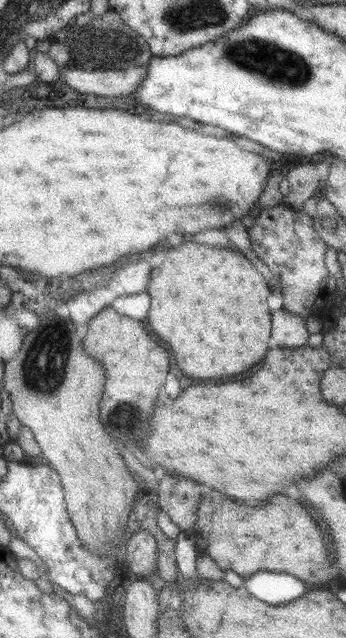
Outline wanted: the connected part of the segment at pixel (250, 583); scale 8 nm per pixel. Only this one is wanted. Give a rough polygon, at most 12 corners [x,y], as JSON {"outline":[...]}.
{"outline":[[263,570],[243,587],[271,606],[294,601],[308,588],[291,575]]}

